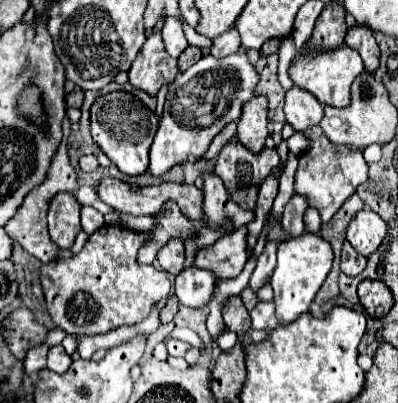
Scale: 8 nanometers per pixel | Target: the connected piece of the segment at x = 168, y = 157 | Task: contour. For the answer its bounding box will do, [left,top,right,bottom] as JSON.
[149,52,259,178]

